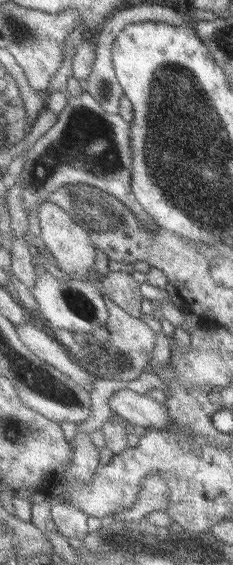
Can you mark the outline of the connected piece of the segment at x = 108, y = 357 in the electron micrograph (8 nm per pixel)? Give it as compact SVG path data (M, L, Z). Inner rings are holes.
M106 298L109 309L109 320L93 332L79 333L56 328L54 337L59 340L74 359L95 379L115 379L131 381L137 379L143 371L148 371L147 363L151 363L158 332L153 331L140 318L133 317L120 308L114 301Z

